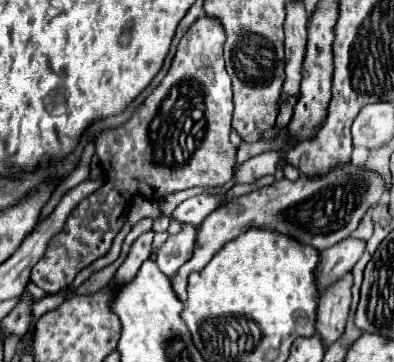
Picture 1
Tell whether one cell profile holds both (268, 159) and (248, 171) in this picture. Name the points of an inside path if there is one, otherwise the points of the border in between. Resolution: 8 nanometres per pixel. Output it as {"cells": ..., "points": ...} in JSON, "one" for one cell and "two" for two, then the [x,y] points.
{"cells":"one","points":[[250,163]]}

